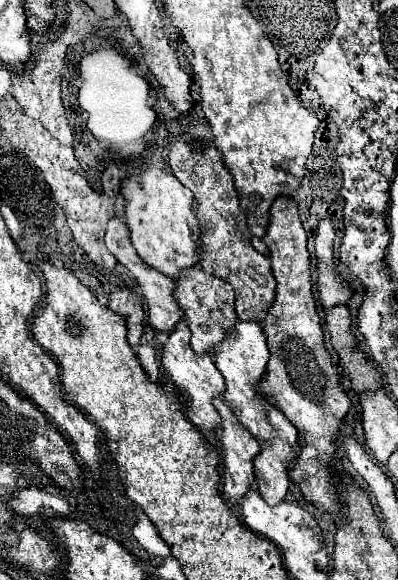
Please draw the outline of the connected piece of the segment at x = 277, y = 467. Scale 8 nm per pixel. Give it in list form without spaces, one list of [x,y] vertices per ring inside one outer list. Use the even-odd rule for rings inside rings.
[[[266,403],[264,407],[268,411],[268,421],[274,427],[274,439],[268,445],[264,445],[260,449],[260,453],[254,457],[254,487],[268,505],[276,505],[278,501],[284,499],[284,495],[288,491],[288,483],[290,483],[288,467],[290,467],[292,459],[298,455],[298,433],[294,429],[294,425],[290,425],[290,421],[282,415],[282,411],[278,411],[270,403]]]

